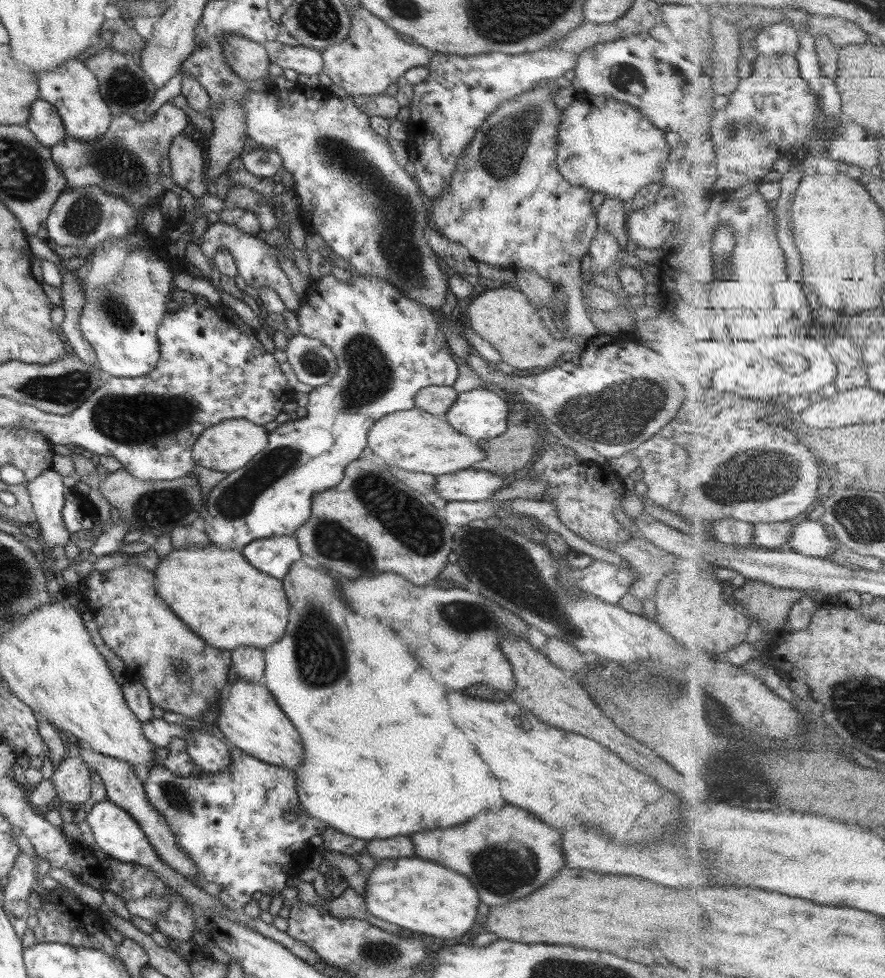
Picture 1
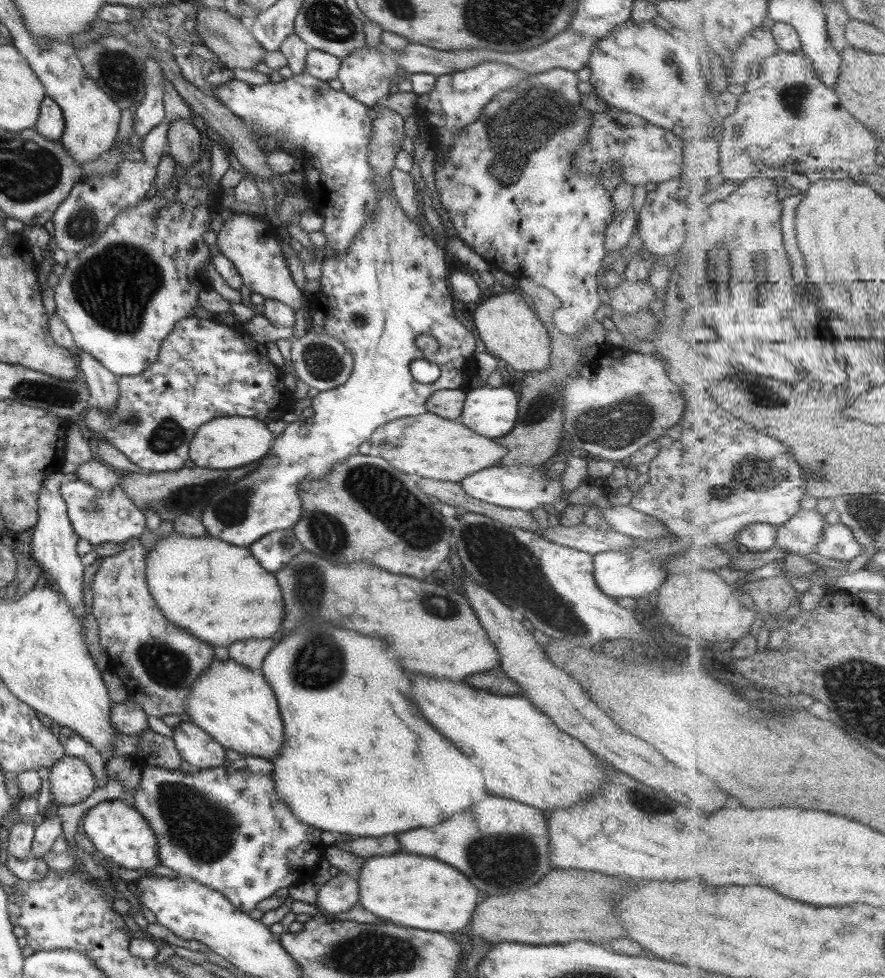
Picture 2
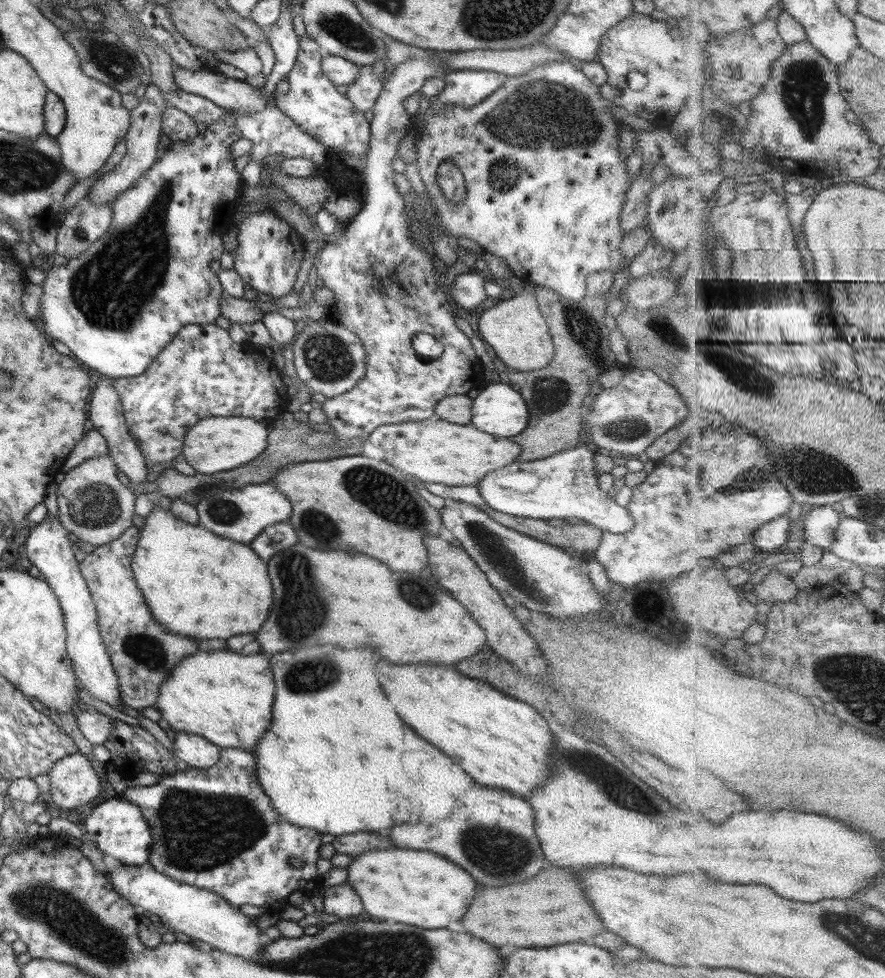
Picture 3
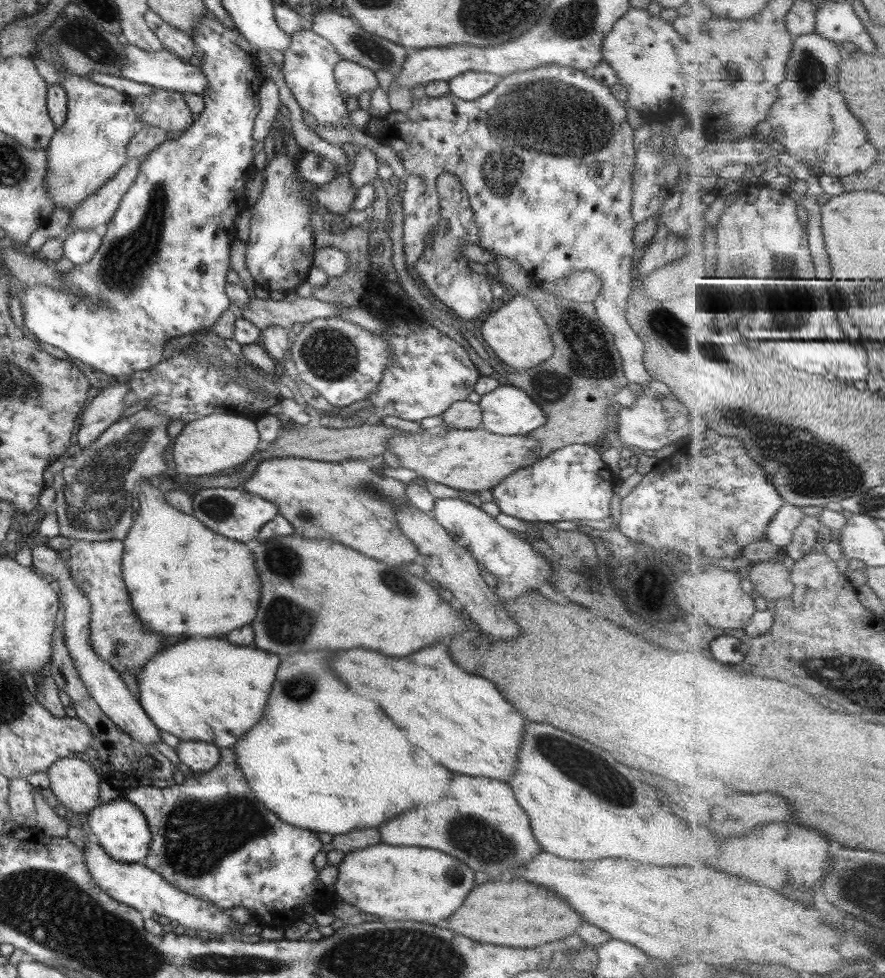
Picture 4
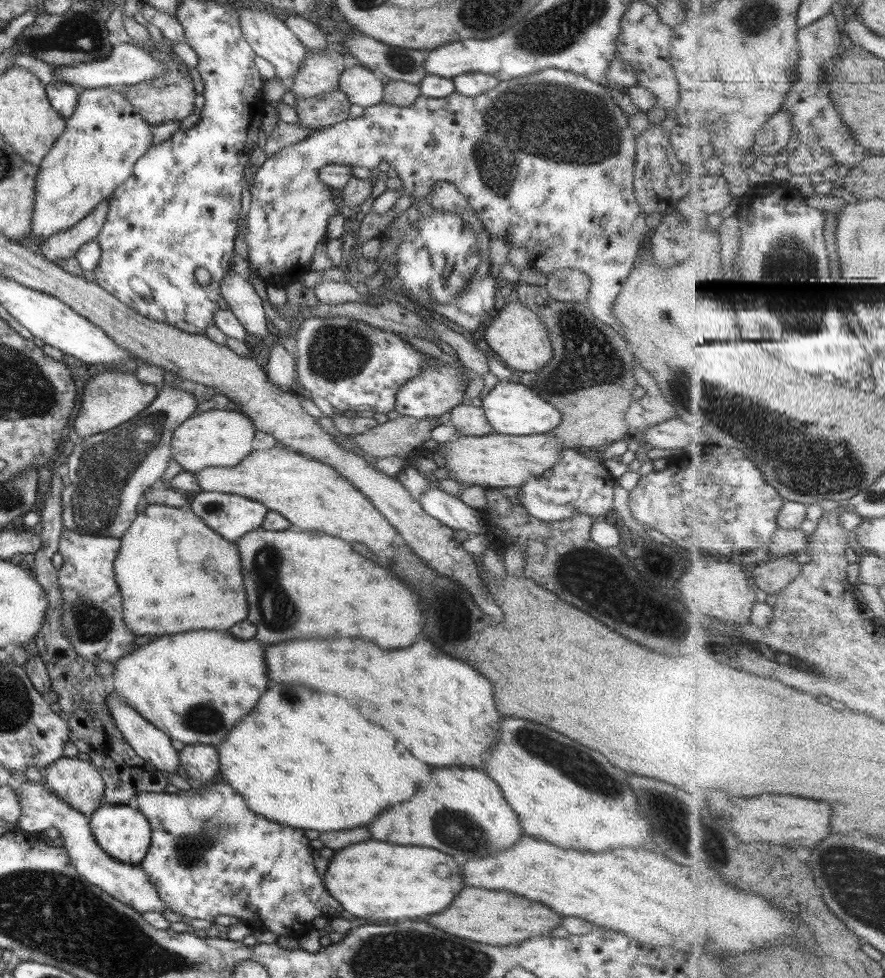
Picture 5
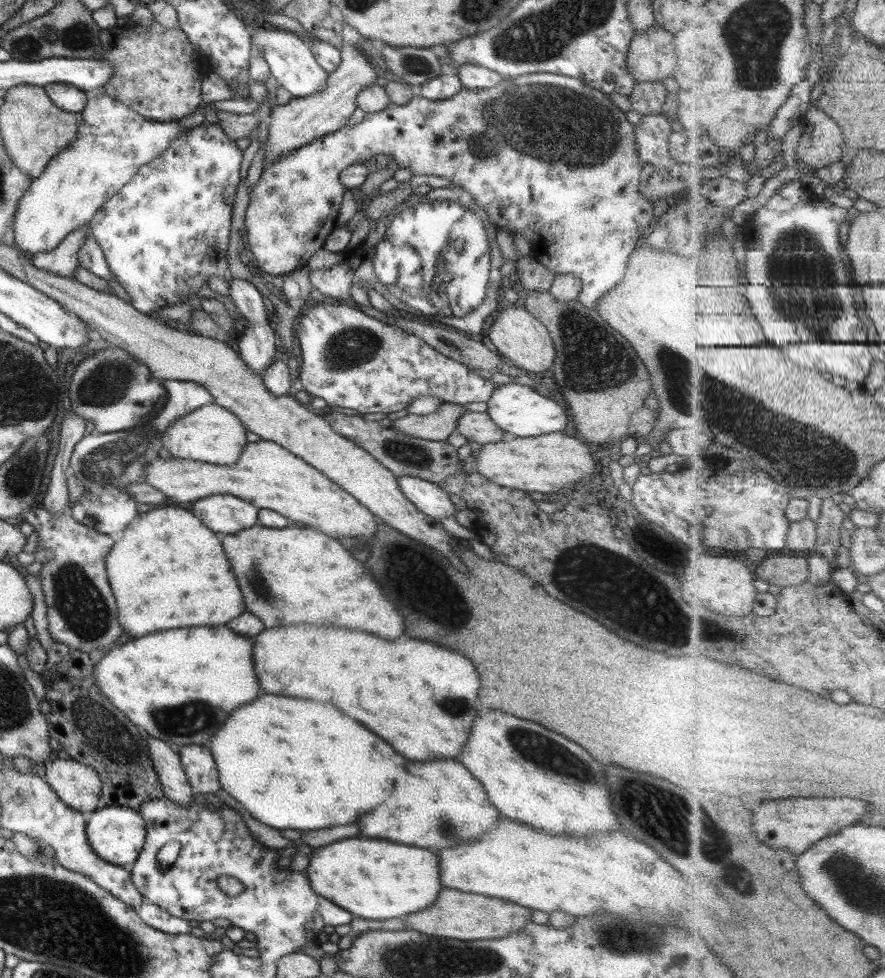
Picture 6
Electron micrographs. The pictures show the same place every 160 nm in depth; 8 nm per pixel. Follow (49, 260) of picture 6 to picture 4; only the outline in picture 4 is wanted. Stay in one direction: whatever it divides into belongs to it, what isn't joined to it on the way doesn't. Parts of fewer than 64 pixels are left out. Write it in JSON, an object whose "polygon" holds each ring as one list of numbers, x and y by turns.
{"polygon":[[140,158,128,159,102,185,80,200,71,210,71,220,62,235,73,229,93,229,97,224,107,224,121,197,129,190,139,174]]}

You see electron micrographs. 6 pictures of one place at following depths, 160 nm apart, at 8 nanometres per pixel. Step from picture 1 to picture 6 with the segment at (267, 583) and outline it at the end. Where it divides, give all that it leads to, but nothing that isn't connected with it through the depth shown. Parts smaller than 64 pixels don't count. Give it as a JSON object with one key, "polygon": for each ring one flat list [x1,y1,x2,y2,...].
{"polygon":[[166,504,137,514,131,524,115,536,105,558,119,624,123,632,131,636,145,636,169,628,223,626,245,612,239,586,219,538,185,509]]}

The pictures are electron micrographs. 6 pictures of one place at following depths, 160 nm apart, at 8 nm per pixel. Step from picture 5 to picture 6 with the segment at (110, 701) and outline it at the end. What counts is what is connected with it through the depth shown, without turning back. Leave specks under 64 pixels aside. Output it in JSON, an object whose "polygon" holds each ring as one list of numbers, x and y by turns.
{"polygon":[[145,734,145,746,166,798,180,805,193,802,191,797,194,792,183,773,179,755,171,751,167,743,155,740,147,734]]}

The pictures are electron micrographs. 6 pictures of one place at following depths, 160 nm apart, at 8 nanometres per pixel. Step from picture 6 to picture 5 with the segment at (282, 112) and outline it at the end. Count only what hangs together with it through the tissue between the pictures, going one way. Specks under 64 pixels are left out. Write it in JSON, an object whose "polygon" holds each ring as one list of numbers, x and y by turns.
{"polygon":[[339,84,335,90,324,94,321,98,295,98,297,101,293,107,299,122,297,124,314,128,314,131,328,127,348,118,347,114,333,114,333,107,347,102,347,97,339,91]]}

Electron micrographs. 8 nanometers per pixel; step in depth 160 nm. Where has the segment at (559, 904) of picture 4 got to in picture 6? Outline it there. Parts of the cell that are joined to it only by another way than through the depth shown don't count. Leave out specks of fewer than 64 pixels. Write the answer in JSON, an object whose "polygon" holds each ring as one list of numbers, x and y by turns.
{"polygon":[[445,889,439,892,435,904,411,914,407,922,411,924,411,930,427,936,445,936,457,940,491,940,505,938,508,934,521,930,524,924,530,922,530,909,490,896]]}

